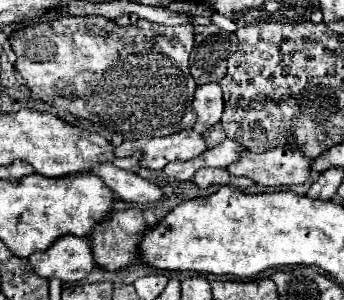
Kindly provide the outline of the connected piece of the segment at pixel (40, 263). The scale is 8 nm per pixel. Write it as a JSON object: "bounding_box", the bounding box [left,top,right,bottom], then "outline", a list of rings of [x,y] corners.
{"bounding_box":[28,236,94,282],"outline":[[[64,236],[64,238],[56,240],[56,244],[52,244],[46,252],[36,252],[28,260],[30,260],[30,264],[32,264],[32,268],[34,268],[34,272],[38,276],[42,276],[42,278],[58,278],[62,282],[84,280],[90,274],[90,270],[94,268],[90,240],[88,238],[78,238],[78,236]]]}

